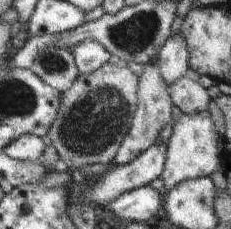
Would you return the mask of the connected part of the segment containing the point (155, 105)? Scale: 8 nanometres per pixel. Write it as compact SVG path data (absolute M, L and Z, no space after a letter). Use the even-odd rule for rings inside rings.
M152 61L143 66L143 74L138 77L138 104L134 113L132 124L125 132L123 142L117 150L114 161L117 165L123 166L141 156L148 147L153 146L160 141L160 133L173 120L171 110L173 104L170 98L169 87L165 84L165 80L159 74L157 63Z

